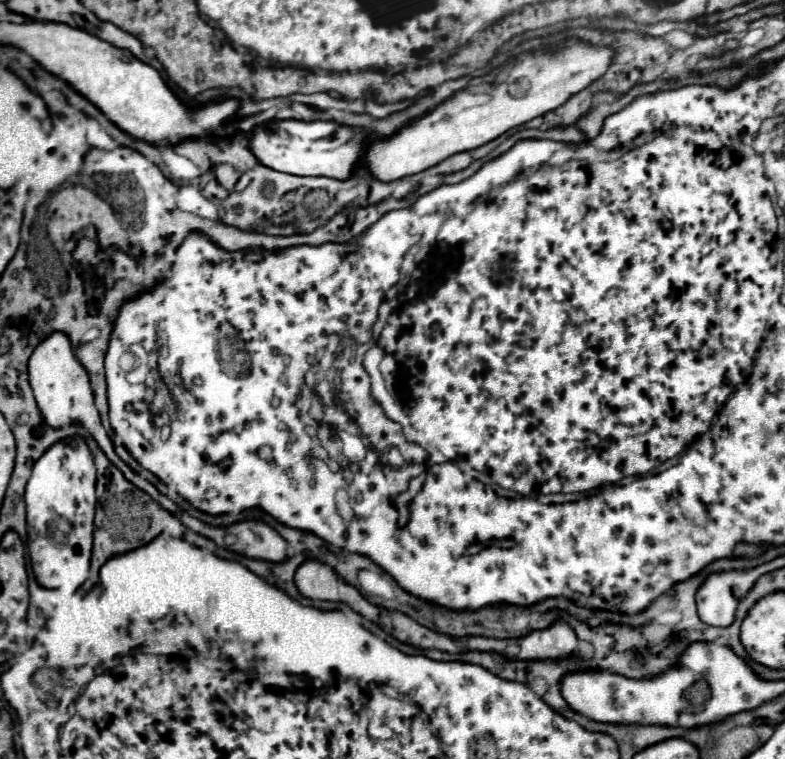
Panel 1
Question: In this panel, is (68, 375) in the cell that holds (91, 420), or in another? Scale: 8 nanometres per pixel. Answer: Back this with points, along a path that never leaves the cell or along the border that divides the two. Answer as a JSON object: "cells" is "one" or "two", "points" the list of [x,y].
{"cells":"one","points":[[81,397]]}

